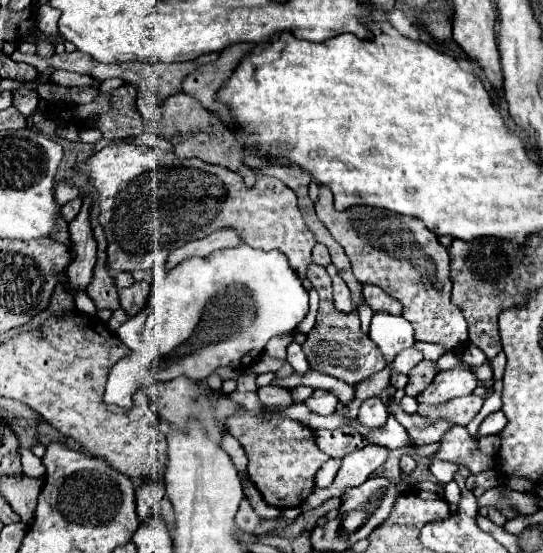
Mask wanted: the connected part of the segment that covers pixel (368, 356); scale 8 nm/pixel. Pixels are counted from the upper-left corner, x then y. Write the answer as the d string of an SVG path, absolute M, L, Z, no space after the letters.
M311 264L309 270L307 270L307 280L313 284L313 288L317 290L317 294L321 298L319 300L317 324L307 334L307 342L303 344L303 352L307 356L307 362L309 362L311 370L329 374L329 376L339 378L339 380L343 380L347 384L357 384L357 382L365 380L367 376L383 370L385 368L385 358L377 350L377 346L373 346L373 342L369 340L369 336L361 332L359 316L355 312L343 314L343 312L335 310L335 306L333 306L331 278L325 272L325 268Z

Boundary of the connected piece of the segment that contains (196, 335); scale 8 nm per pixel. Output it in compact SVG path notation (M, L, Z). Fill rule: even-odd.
M242 243L235 248L217 250L205 258L189 258L175 266L165 278L165 298L163 306L149 304L129 318L119 330L117 338L129 348L129 354L113 364L109 370L103 402L115 404L129 410L133 406L133 394L141 388L149 388L157 382L167 382L177 376L187 376L191 380L205 380L219 366L239 368L253 364L265 350L265 344L273 336L287 334L299 326L307 316L309 294L303 288L297 274L293 274L283 252L273 249L269 252L251 248Z

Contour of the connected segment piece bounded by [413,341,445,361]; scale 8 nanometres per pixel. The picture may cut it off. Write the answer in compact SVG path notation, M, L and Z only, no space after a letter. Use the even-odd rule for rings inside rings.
M416 341L413 348L417 348L422 354L424 360L437 361L438 358L445 353L445 351L435 344L423 343Z

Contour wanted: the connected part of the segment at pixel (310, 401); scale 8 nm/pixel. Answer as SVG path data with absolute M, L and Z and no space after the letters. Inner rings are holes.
M315 390L313 396L309 396L305 402L303 402L311 412L319 414L319 416L329 416L335 412L335 406L337 406L337 398L327 392L327 390Z

